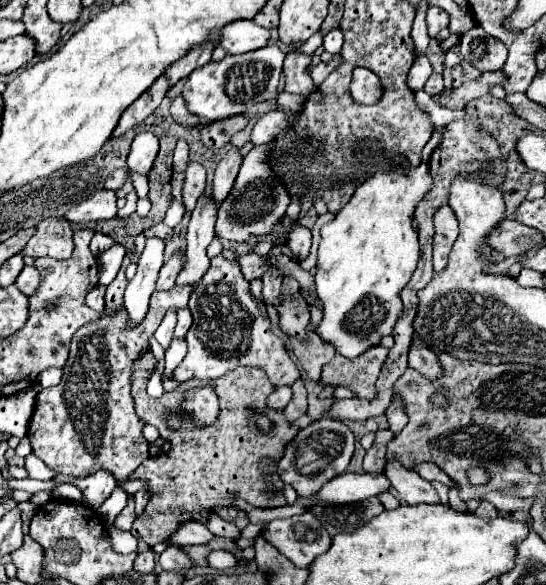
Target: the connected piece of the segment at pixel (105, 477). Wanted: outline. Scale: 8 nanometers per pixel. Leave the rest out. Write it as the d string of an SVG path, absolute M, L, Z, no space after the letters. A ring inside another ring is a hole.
M99 470L91 476L85 476L83 480L71 480L71 482L81 490L83 504L87 504L93 510L97 510L111 496L111 492L117 486L117 480L105 470Z

